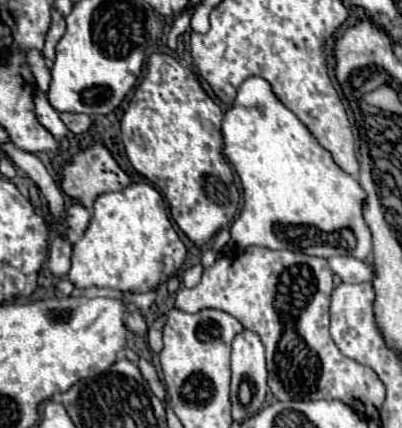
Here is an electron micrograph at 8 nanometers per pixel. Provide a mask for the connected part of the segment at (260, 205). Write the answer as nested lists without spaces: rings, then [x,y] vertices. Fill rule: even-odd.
[[[250,77],[240,85],[236,103],[224,115],[222,137],[222,153],[238,171],[244,187],[244,209],[230,227],[228,247],[262,245],[268,249],[288,249],[324,259],[334,255],[350,255],[364,261],[370,255],[370,229],[362,217],[362,201],[366,197],[364,189],[356,179],[338,169],[330,153],[316,143],[312,133],[298,121],[298,117],[286,109],[274,97],[274,93],[270,93],[270,85],[266,85],[264,79]]]

